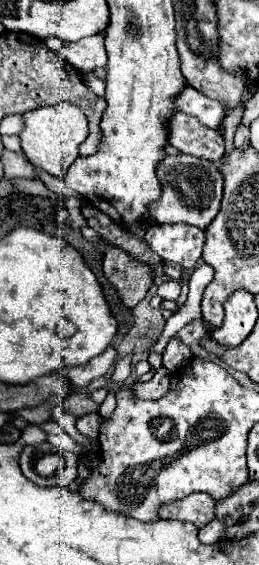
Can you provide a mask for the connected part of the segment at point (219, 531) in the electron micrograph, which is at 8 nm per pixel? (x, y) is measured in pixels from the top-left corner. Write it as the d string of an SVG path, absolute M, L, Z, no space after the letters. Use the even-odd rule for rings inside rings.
M211 520L205 528L199 530L199 540L205 544L215 544L225 538L225 524L221 520Z

